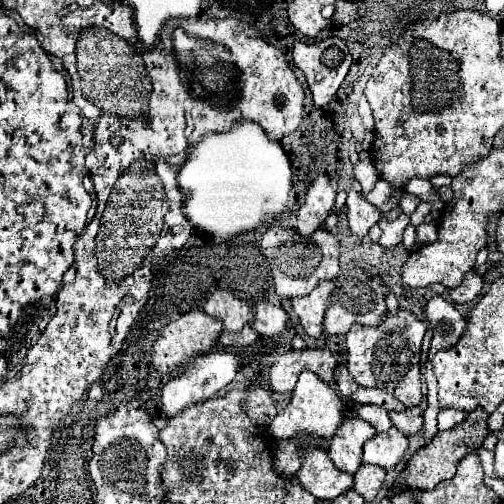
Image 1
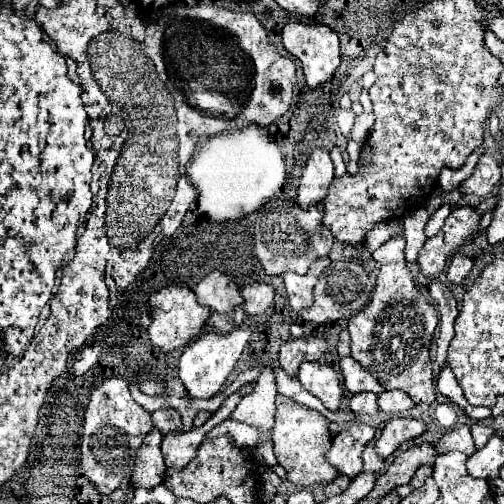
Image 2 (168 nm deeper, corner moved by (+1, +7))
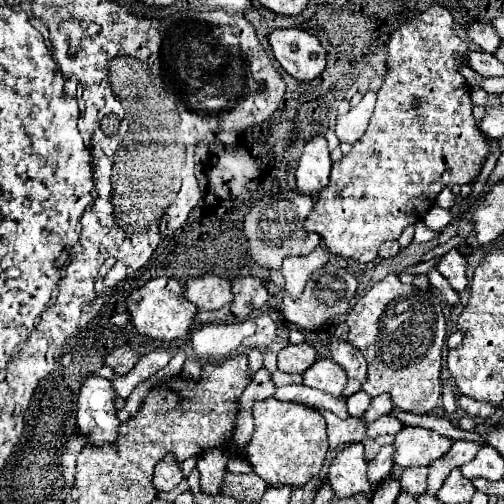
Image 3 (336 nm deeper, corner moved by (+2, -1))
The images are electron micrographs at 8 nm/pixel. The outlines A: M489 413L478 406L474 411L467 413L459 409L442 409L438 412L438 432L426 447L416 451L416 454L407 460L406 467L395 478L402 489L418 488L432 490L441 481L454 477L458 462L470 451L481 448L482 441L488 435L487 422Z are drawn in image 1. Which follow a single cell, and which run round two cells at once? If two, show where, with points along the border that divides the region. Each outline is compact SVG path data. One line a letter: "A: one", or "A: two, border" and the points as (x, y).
A: two, border (467, 413), (462, 422), (451, 428), (438, 430)

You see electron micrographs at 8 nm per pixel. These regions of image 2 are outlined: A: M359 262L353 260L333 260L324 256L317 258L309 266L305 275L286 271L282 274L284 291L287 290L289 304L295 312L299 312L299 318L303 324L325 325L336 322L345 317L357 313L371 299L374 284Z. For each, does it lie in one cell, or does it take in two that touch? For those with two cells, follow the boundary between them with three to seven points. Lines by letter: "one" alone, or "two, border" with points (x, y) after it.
A: two, border (331, 262), (314, 283), (312, 303), (309, 307), (299, 312)

